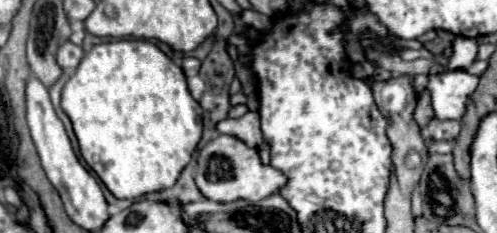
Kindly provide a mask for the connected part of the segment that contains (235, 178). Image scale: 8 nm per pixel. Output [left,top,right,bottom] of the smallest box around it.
[195,134,287,202]

